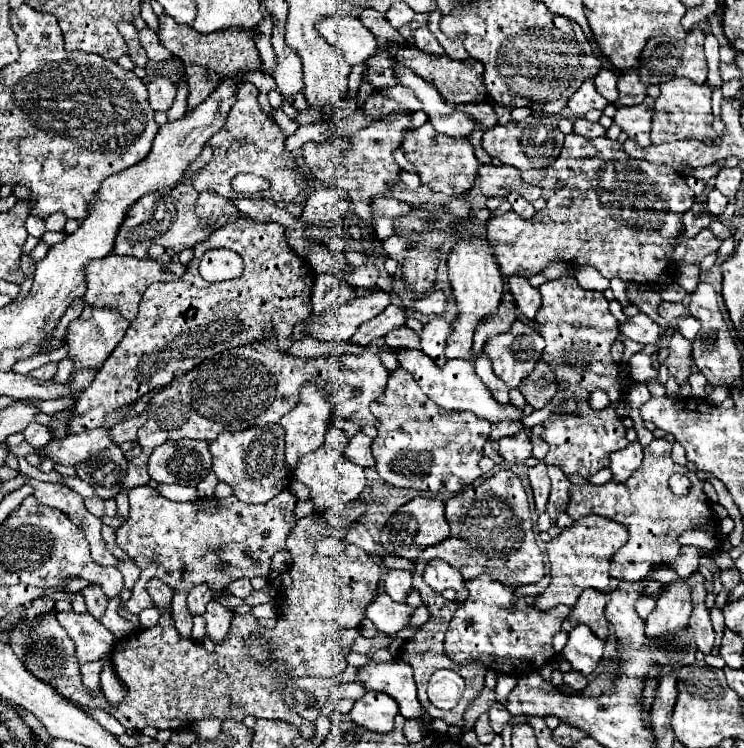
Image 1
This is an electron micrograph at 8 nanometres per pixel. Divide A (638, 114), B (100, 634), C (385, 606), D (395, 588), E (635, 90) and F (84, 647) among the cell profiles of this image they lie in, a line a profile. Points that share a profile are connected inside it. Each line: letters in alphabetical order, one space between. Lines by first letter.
A
B F
C
D
E

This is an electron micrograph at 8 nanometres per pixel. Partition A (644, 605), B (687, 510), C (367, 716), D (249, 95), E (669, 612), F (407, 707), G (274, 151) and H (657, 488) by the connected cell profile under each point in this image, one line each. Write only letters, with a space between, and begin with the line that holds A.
A
B H
C
D G
E
F

